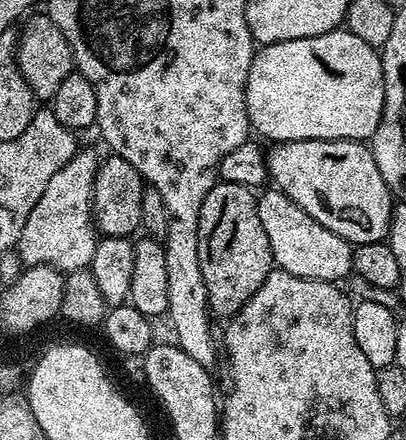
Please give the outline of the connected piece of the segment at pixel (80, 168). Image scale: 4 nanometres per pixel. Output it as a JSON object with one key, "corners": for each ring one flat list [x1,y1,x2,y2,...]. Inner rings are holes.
{"corners":[[77,151,74,158,70,158,70,162,66,162,66,166,62,166,62,170,58,170,58,174,54,174,54,178,50,178,50,182,46,182,46,190,42,190,42,198,38,198,38,202,34,202,34,210,30,210,30,214,26,218,26,226,22,226,22,238,18,245,18,255,21,265,29,264,46,264,50,268,58,268,61,272,67,274,78,270,79,268,88,268,94,258,94,250,96,249,96,241,98,239,98,231,93,223,92,214,92,187,95,184,95,176,98,167,98,157,92,152]]}

